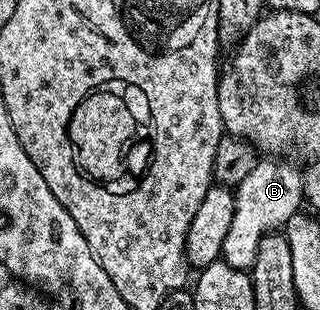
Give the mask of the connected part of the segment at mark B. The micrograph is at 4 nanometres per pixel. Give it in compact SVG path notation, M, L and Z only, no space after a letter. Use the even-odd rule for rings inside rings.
M261 159L257 166L235 187L235 213L231 215L231 227L223 239L221 257L226 264L236 269L252 270L255 251L259 251L259 239L268 233L278 232L303 205L303 173L292 169L281 159Z

